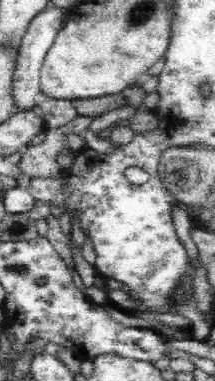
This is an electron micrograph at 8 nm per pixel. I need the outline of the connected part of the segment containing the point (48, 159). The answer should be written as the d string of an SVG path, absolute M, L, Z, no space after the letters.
M76 115L65 126L55 129L46 129L47 140L39 145L31 145L17 159L16 167L23 174L31 177L45 178L57 176L62 168L56 162L57 156L65 146L65 140L69 134L80 134L89 128L93 117Z

